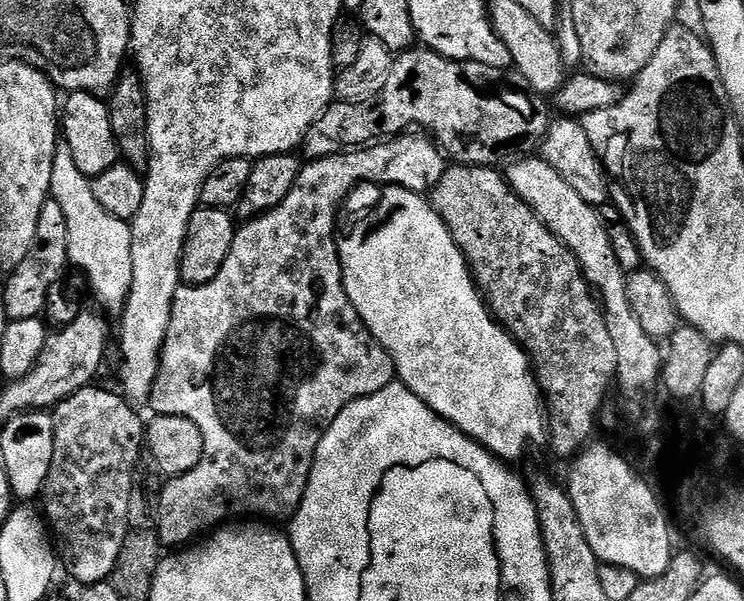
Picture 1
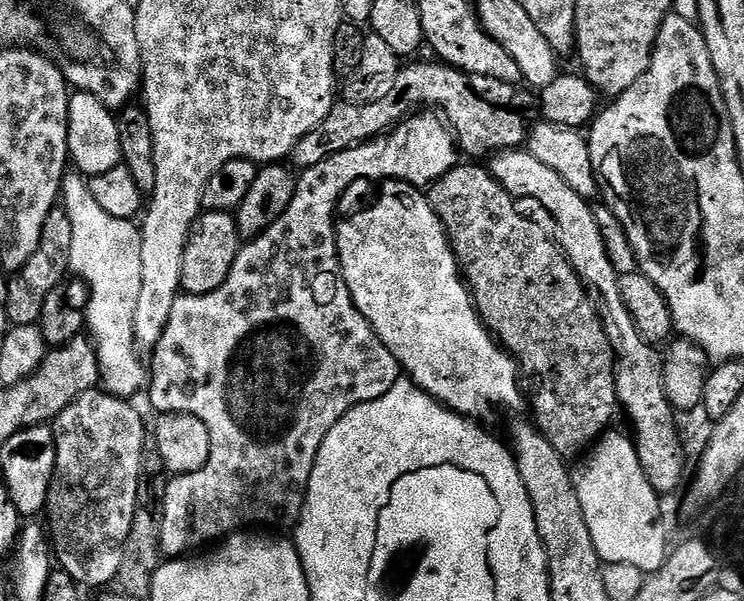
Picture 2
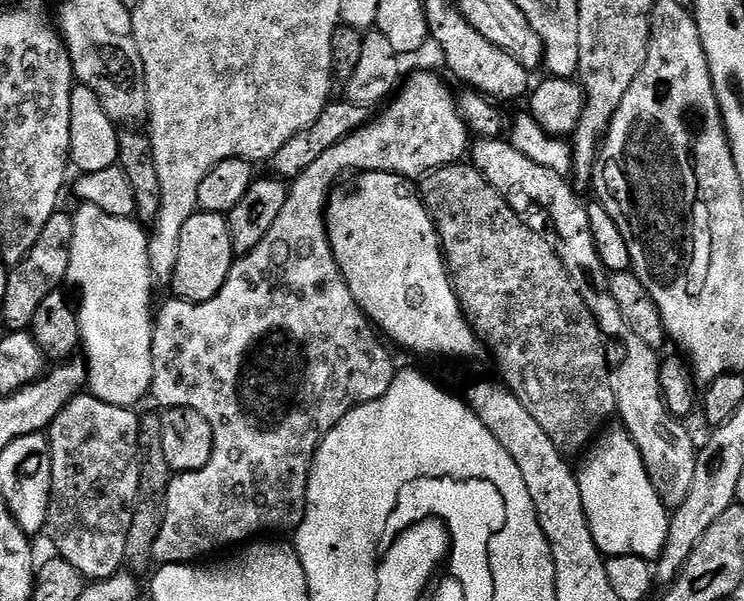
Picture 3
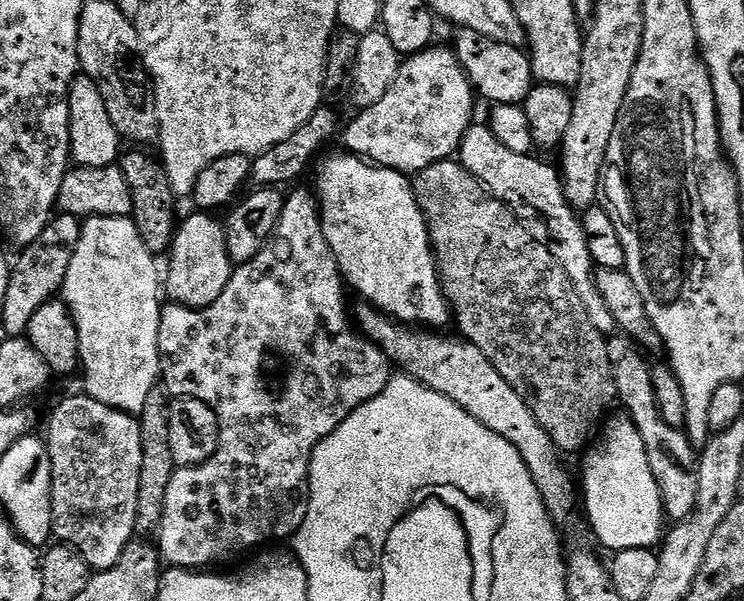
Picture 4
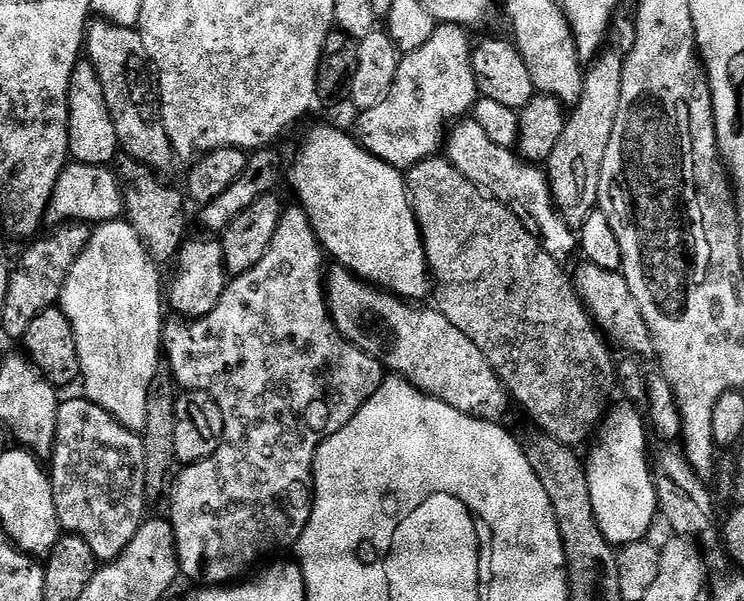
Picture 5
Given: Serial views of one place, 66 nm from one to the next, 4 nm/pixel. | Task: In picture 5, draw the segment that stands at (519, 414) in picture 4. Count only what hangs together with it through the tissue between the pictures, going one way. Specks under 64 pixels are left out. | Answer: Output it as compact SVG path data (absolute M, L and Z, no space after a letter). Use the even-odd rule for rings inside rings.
M332 266L326 272L326 295L328 297L328 309L332 320L338 326L338 330L354 346L358 346L367 356L375 358L379 364L384 365L389 373L403 378L413 384L420 392L425 392L438 402L446 402L454 406L454 410L462 410L462 414L470 414L479 420L493 422L503 421L510 405L510 393L504 387L498 374L486 362L486 354L458 330L435 307L417 306L407 300L401 300L390 292L383 291L367 280L360 280L352 272L339 266Z

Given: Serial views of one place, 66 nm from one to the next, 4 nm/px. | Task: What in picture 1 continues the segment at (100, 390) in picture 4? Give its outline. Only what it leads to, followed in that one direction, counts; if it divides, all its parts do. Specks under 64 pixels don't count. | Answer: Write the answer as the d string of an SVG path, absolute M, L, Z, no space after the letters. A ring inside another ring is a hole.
M67 146L61 147L56 153L51 199L56 200L58 206L62 206L62 214L66 214L66 226L70 230L69 261L88 275L101 306L119 313L132 292L134 278L131 223L110 215L102 202L94 198L92 180L78 170L74 154Z

